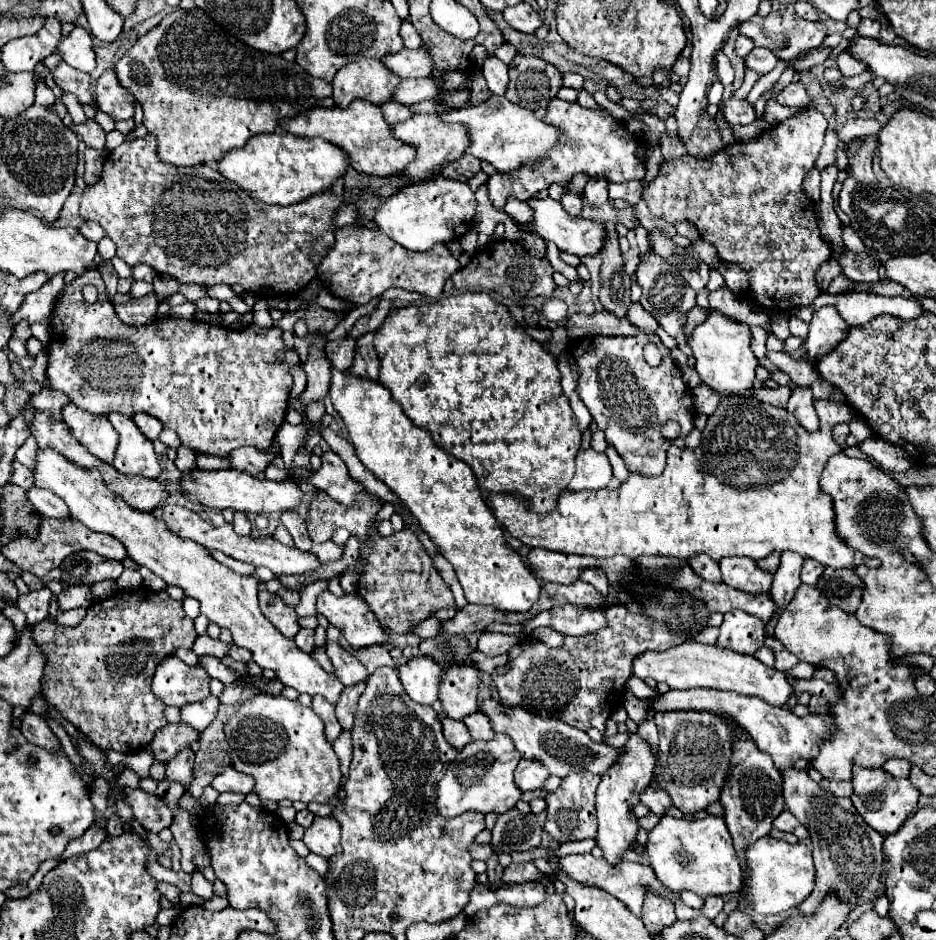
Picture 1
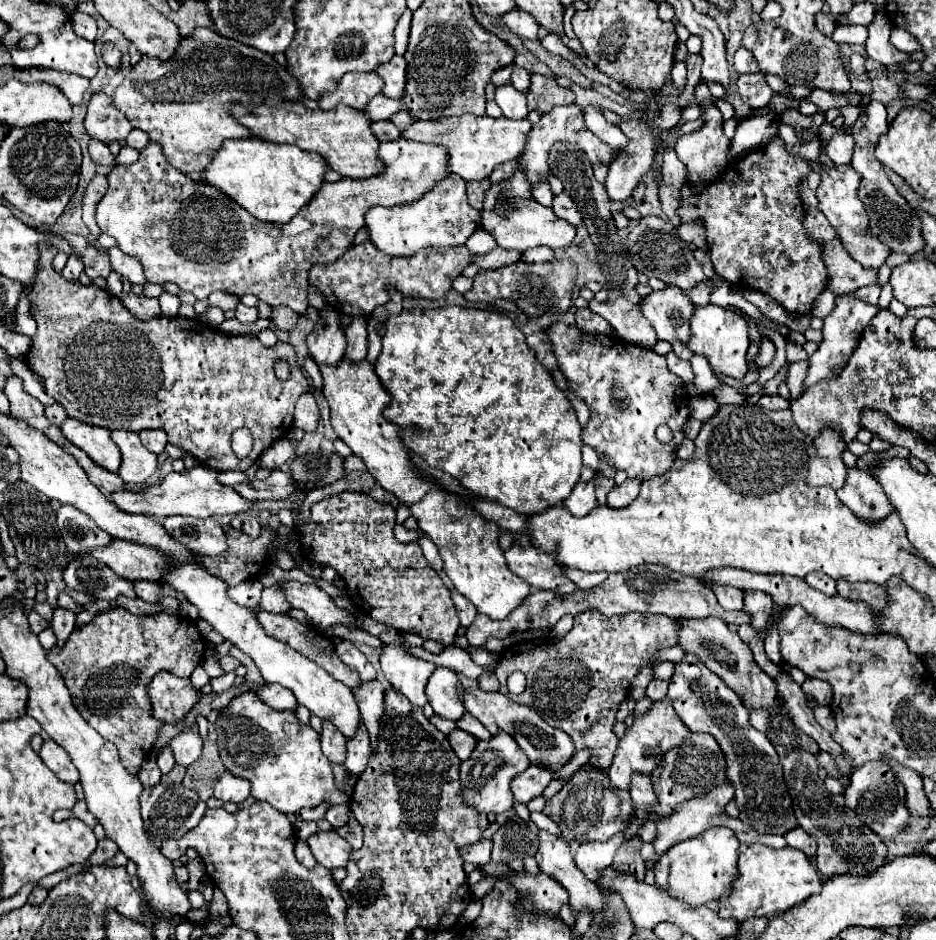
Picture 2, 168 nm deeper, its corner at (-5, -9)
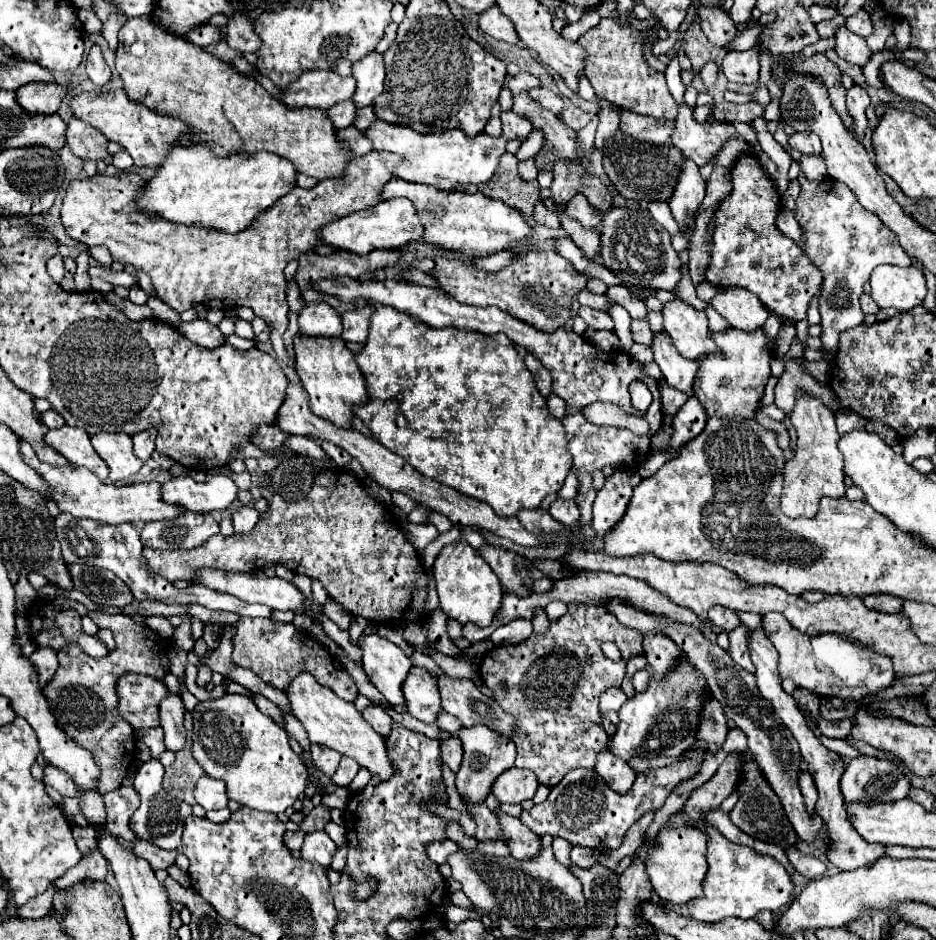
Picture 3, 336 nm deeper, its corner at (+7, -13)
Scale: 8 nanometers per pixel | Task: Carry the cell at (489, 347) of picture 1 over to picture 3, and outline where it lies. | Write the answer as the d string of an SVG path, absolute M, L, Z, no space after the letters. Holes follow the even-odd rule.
M378 305L378 311L370 319L368 341L362 347L362 351L358 351L354 357L356 357L356 363L358 363L364 379L366 379L366 391L368 391L368 403L352 409L354 415L366 423L366 427L372 431L374 439L378 439L392 453L400 455L406 463L410 463L424 477L444 483L444 485L448 485L468 497L488 503L494 509L494 513L500 517L516 515L520 509L536 509L546 495L558 493L560 487L564 485L564 479L566 479L568 471L572 469L572 455L566 449L566 435L564 435L562 423L556 417L552 417L552 413L548 411L546 399L538 393L532 373L526 369L516 347L512 345L512 341L508 341L508 337L504 337L504 333L484 335L484 333L466 331L466 329L458 329L458 327L432 329L428 325L414 321L406 313L400 313L392 307Z

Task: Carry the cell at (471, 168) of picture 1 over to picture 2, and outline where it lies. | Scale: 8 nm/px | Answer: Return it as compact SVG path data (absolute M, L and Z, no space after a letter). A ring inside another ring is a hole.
M482 179L482 181L468 181L468 201L474 209L482 209L482 197L484 197L484 191L490 187L490 181L488 179Z

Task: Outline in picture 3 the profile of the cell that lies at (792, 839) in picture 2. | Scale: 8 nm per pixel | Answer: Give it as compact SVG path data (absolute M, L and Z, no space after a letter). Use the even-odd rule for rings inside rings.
M788 847L788 849L786 849L786 855L788 855L790 863L794 865L794 869L796 869L800 875L804 875L806 879L818 879L818 877L822 877L824 871L826 871L826 863L822 863L822 861L818 861L818 859L814 859L814 857L802 855L796 847Z

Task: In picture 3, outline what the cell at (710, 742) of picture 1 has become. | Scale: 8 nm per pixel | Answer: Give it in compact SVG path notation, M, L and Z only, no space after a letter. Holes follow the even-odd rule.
M690 749L688 759L672 763L664 769L650 769L646 775L636 775L632 789L624 795L608 787L606 781L600 781L600 775L592 769L572 769L568 775L550 791L548 799L540 805L534 805L528 811L522 811L520 821L534 831L536 835L558 835L570 845L582 845L590 849L618 849L622 839L646 811L658 811L670 791L684 779L696 775L704 761L702 749Z

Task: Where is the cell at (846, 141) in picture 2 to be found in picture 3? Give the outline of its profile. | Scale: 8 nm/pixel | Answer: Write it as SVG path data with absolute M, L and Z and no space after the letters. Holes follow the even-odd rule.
M802 155L800 157L800 167L802 167L802 173L808 181L822 181L824 177L828 177L826 173L826 165L824 165L824 159L822 157L812 157L812 155Z

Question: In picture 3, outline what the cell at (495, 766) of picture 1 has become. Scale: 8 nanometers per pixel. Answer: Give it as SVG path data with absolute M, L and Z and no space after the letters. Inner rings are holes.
M476 725L476 727L462 727L460 733L456 733L456 737L462 741L464 745L464 759L462 759L462 767L456 773L456 787L458 793L472 803L482 803L486 799L486 795L492 789L494 779L504 773L506 769L514 767L514 759L516 759L516 745L512 745L510 737L504 737L502 733L496 733L492 729L488 729L486 725Z

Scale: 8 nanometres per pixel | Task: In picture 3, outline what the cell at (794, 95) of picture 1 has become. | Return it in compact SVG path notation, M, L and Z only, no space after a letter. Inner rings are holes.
M796 133L790 137L790 147L802 155L822 155L820 153L820 139L816 133Z

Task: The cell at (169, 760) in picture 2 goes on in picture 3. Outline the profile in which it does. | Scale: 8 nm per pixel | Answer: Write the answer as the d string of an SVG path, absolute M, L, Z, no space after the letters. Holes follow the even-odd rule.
M154 727L154 729L146 729L146 731L138 733L138 735L140 735L140 739L150 747L152 757L160 757L162 751L166 749L166 747L164 747L164 731L160 731L158 727Z

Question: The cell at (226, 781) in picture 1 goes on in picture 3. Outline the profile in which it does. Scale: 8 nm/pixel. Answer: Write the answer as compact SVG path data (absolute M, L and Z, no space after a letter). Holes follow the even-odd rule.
M206 775L198 779L198 783L194 787L194 797L206 811L208 809L222 809L228 803L224 781L212 779L212 777L206 777Z

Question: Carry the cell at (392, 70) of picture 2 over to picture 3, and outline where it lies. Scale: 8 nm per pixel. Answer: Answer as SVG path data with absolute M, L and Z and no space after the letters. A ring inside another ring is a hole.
M372 51L368 57L358 61L354 65L354 75L356 79L356 93L352 101L356 101L356 107L368 107L372 105L374 97L378 97L384 89L384 61L382 55Z

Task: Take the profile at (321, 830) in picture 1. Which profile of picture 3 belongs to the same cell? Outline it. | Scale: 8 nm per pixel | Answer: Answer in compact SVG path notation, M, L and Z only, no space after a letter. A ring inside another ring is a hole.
M312 831L306 835L302 845L302 859L320 863L322 867L328 867L332 861L332 855L336 851L334 841L328 837L326 831Z

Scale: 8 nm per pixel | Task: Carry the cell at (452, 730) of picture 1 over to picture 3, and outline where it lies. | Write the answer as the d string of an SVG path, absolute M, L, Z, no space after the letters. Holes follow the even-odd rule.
M450 737L446 741L442 741L442 761L456 773L460 769L460 761L462 761L462 745L458 737Z

